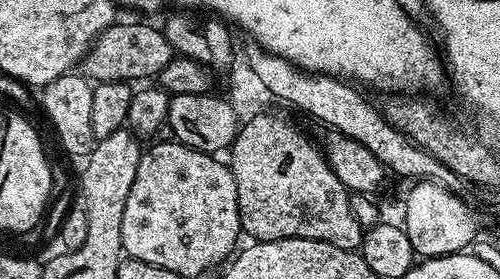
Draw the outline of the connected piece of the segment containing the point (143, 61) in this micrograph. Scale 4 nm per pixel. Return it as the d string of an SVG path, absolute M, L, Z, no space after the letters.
M116 22L99 33L81 59L81 72L91 82L111 82L122 80L136 82L146 76L158 77L159 71L169 66L173 49L165 38L162 27L151 24L122 24Z

